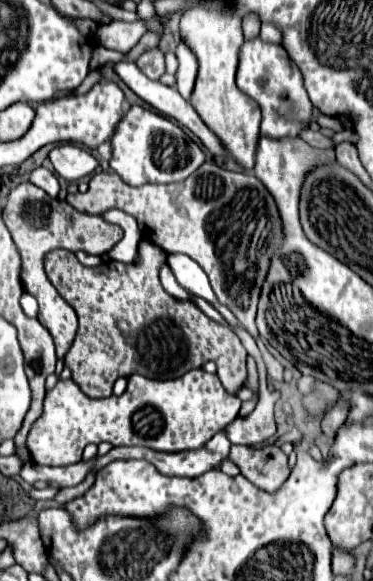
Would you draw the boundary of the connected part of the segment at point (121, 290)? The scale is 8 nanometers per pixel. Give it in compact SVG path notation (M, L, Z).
M141 240L139 254L139 264L113 260L95 268L81 266L69 250L51 250L45 254L49 282L73 306L79 318L75 342L65 354L65 366L71 368L73 382L89 398L107 398L121 376L141 374L155 380L169 380L213 360L223 388L235 394L247 378L247 350L241 340L231 328L205 316L193 302L177 300L163 290L159 266L165 264L165 252L159 246Z

